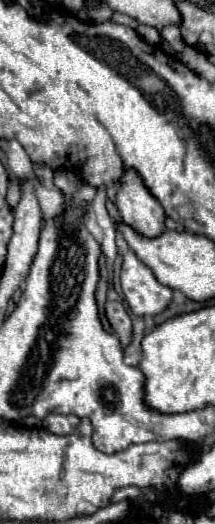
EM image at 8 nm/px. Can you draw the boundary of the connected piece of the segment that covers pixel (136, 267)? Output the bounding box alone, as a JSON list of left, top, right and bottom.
[112,217,172,317]

